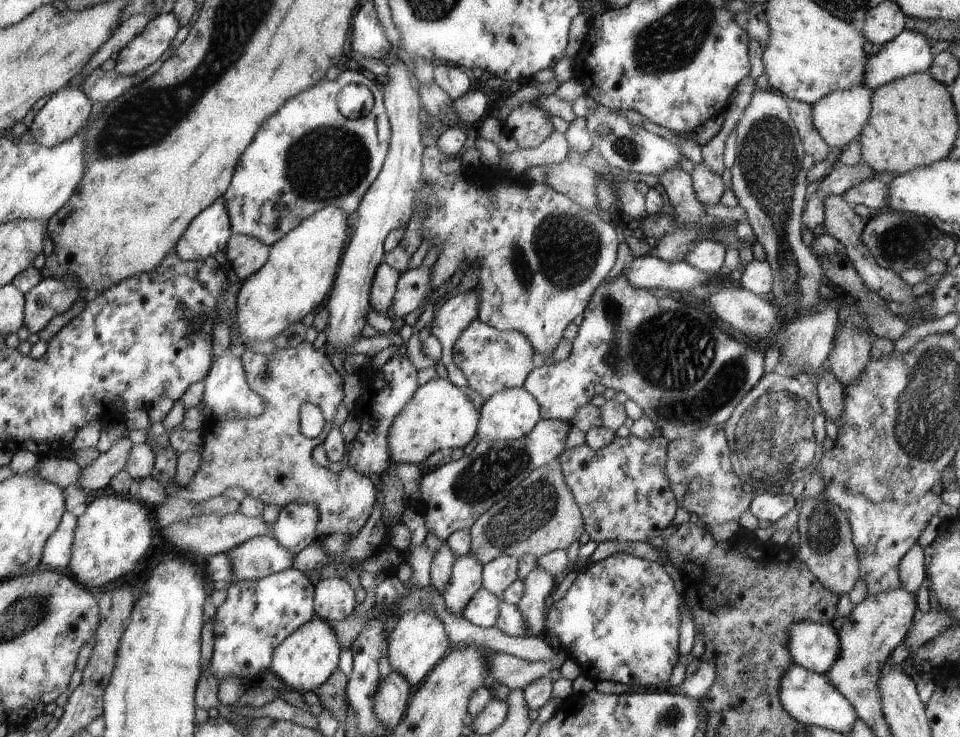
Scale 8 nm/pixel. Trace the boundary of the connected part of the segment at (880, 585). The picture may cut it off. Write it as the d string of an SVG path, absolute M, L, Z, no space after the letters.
M838 486L826 487L817 498L830 500L848 514L854 534L853 541L859 549L860 576L866 581L868 594L878 594L901 586L898 569L901 559L917 544L918 536L926 528L930 518L937 515L942 504L941 496L933 492L924 492L920 498L902 504L896 500L872 502L866 496L854 496L850 489L844 490Z

